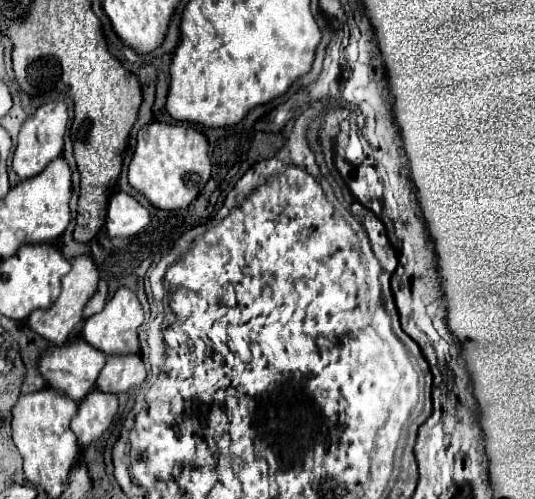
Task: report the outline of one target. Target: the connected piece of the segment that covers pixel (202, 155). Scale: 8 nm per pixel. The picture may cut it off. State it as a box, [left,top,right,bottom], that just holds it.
[129,123,211,211]

